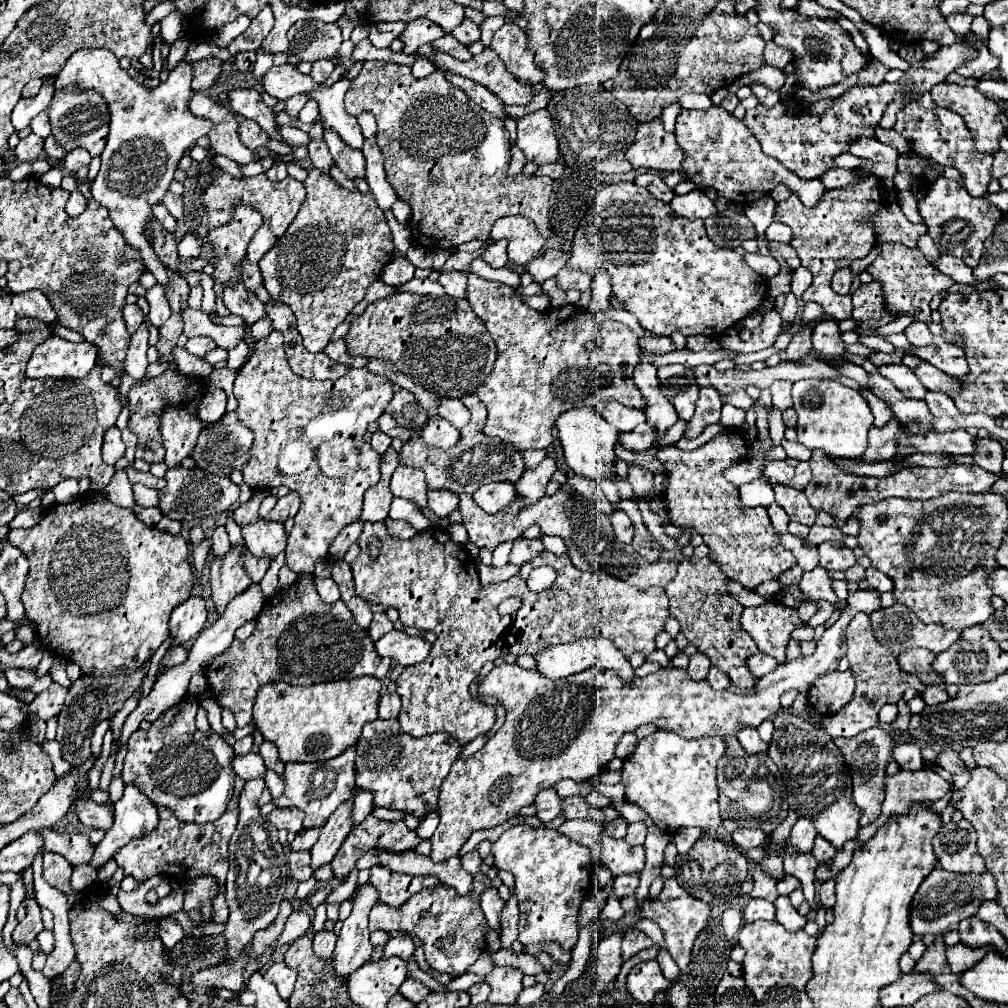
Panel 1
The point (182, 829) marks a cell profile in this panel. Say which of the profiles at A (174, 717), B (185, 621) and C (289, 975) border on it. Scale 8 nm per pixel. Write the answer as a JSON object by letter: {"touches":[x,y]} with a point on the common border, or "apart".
{"A":{"touches":[200,823]},"B":"apart","C":"apart"}

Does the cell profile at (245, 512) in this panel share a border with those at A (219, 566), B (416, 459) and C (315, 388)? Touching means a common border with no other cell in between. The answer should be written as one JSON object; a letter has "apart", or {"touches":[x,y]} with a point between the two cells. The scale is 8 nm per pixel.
{"A":"apart","B":"apart","C":{"touches":[261,487]}}

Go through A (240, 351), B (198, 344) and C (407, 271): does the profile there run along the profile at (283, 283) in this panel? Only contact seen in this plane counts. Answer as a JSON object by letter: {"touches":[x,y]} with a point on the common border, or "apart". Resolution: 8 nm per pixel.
{"A":"apart","B":"apart","C":{"touches":[385,266]}}

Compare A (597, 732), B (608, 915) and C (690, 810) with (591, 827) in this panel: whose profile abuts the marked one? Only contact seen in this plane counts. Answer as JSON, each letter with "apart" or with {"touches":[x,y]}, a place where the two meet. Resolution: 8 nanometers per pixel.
{"A":"apart","B":"apart","C":"apart"}

